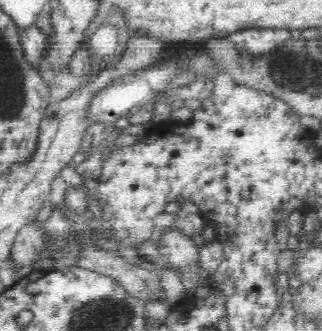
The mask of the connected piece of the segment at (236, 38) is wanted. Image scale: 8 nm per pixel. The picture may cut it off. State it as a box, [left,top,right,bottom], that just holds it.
[230,28,294,55]

